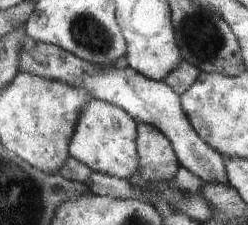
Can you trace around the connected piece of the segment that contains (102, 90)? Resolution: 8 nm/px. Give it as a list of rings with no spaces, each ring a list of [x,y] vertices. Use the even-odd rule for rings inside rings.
[[[29,35],[24,38],[24,46],[20,50],[20,72],[85,89],[93,97],[121,107],[138,123],[149,123],[161,129],[161,132],[170,138],[183,167],[193,171],[205,182],[229,184],[224,156],[206,143],[193,128],[185,114],[180,94],[177,94],[177,91],[167,82],[147,78],[128,65],[101,69],[60,46],[39,42]]]

